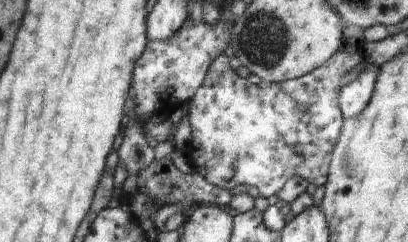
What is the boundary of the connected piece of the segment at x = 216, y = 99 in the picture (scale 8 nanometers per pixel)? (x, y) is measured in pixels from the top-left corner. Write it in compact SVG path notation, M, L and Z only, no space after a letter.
M345 42L322 66L301 77L269 83L253 84L232 70L229 58L222 53L210 65L202 86L188 102L188 120L191 126L193 153L189 159L196 172L210 184L230 190L239 184L257 188L258 196L274 196L286 179L298 175L309 183L326 184L332 154L344 117L339 107L340 78L364 62L363 46Z

